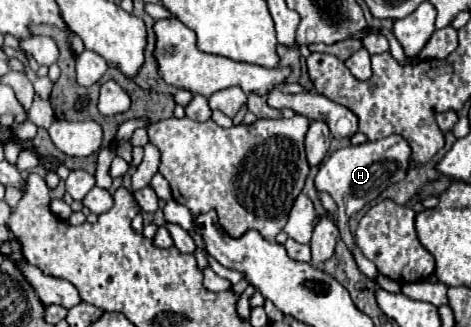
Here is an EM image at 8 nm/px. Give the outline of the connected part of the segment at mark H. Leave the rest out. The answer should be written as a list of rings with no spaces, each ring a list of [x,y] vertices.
[[[393,134],[393,136],[387,136],[387,138],[381,138],[381,140],[375,140],[375,142],[365,142],[365,144],[359,144],[359,146],[347,146],[347,148],[341,148],[341,150],[335,150],[321,166],[319,166],[319,172],[315,176],[315,188],[317,192],[327,192],[335,202],[337,202],[337,218],[339,218],[339,230],[341,230],[341,240],[347,244],[347,248],[351,248],[351,254],[359,266],[359,270],[369,276],[369,278],[375,278],[377,276],[377,268],[373,262],[369,262],[361,250],[355,246],[355,240],[353,240],[353,234],[347,230],[347,220],[351,214],[359,212],[361,208],[365,208],[367,204],[371,204],[375,198],[381,196],[381,192],[403,180],[405,174],[407,174],[407,162],[409,162],[409,154],[411,154],[411,148],[409,144]]]

